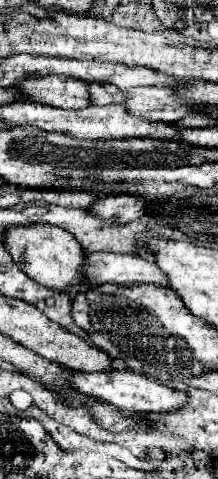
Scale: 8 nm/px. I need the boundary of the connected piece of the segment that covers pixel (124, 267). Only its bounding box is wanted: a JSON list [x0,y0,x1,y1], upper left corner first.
[86,253,166,285]

